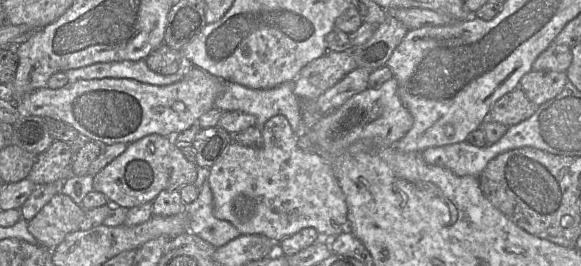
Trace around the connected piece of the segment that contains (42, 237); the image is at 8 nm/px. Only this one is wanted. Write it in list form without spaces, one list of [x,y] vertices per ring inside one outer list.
[[[60,192],[28,222],[29,232],[39,244],[55,249],[69,234],[80,229],[85,209]]]

